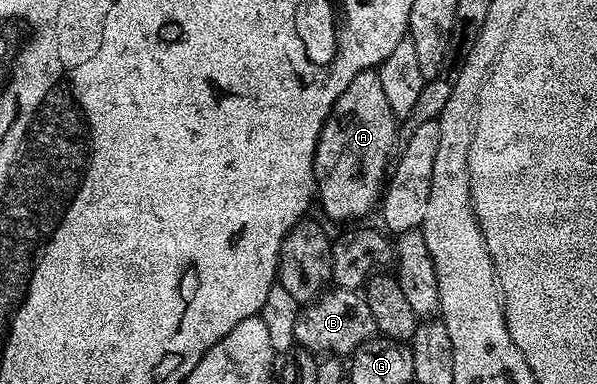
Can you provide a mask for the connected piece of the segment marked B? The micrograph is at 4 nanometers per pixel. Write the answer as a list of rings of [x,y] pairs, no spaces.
[[[339,288],[329,289],[315,302],[305,305],[294,324],[295,345],[316,356],[355,355],[356,351],[376,333],[377,326],[365,295]]]

